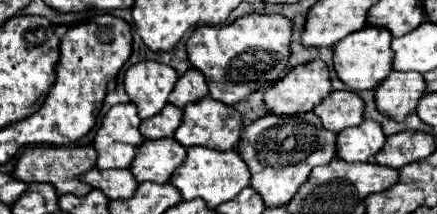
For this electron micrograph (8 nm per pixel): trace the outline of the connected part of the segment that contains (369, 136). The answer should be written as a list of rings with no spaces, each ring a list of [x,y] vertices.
[[[365,119],[361,125],[337,133],[337,157],[349,163],[369,163],[383,147],[383,143],[385,135],[381,131],[381,125]]]

